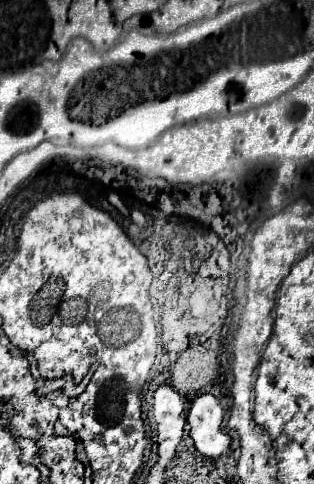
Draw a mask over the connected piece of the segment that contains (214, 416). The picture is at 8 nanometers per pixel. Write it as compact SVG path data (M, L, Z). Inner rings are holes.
M198 394L192 400L186 422L190 426L190 436L200 454L216 458L222 456L230 446L230 436L222 432L224 410L216 396Z

